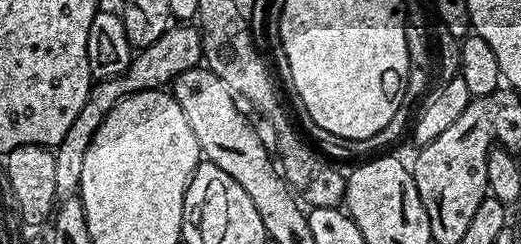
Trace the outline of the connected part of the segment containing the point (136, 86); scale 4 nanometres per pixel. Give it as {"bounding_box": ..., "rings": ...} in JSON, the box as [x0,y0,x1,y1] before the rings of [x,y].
{"bounding_box":[54,23,204,197],"rings":[[[176,23],[167,29],[157,41],[150,43],[150,47],[139,50],[133,56],[125,73],[105,81],[96,81],[92,90],[86,95],[86,103],[82,103],[82,111],[78,111],[78,119],[70,123],[70,131],[66,131],[66,135],[54,149],[55,178],[59,196],[70,197],[79,190],[84,152],[87,151],[88,144],[92,142],[93,135],[106,119],[106,115],[122,98],[147,89],[163,90],[165,86],[175,81],[178,75],[197,68],[201,64],[203,55],[204,48],[200,45],[199,28],[192,23]]]}

